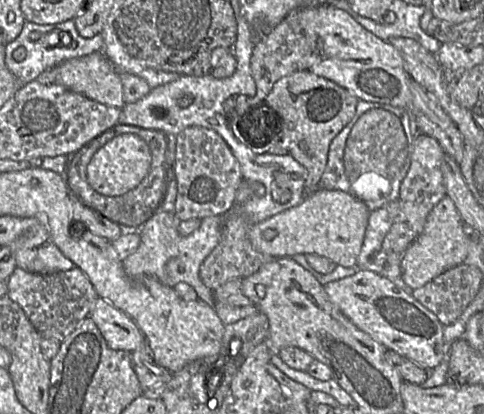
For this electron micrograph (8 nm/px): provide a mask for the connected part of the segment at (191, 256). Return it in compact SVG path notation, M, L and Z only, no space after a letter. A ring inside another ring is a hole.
M160 205L159 209L154 213L154 215L148 219L140 228L137 230L129 230L137 231L139 233L140 244L137 250L126 257L126 259L123 261L123 268L126 275L130 278L151 276L159 280L162 284L172 288L174 288L179 283L189 284L196 291L199 300L214 308L214 294L202 282L199 275L199 270L203 261L214 250L221 239L222 221L223 216L205 217L201 219L201 225L197 230L187 236L181 236L178 232L178 227L181 220L175 215L174 212L162 211ZM171 258L177 258L180 261L179 271L177 273L166 274L166 264Z

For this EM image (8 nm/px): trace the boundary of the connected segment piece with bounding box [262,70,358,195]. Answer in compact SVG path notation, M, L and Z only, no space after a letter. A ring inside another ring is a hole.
M301 70L276 81L262 102L264 108L270 108L265 109L271 121L266 126L267 132L284 141L289 154L306 169L306 195L315 192L327 164L330 143L353 118L358 98L328 79ZM271 124L277 129L273 130Z

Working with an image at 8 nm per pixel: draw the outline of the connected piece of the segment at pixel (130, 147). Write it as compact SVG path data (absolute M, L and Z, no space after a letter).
M134 134L113 138L99 149L87 166L87 180L91 187L105 196L120 196L136 188L149 173L152 155L147 143Z

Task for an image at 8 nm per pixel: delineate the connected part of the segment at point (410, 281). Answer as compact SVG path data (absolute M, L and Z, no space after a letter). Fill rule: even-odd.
M446 195L429 213L422 232L403 253L401 260L401 277L409 291L414 291L433 280L443 272L462 264L468 254L468 231L452 201Z

